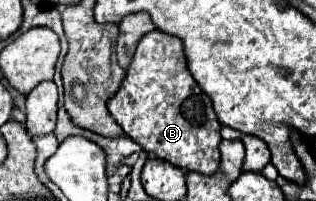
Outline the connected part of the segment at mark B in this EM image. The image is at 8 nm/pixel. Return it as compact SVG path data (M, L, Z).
M158 29L142 37L130 69L126 71L126 79L122 81L120 91L110 99L108 109L124 133L146 153L184 171L212 175L220 169L218 145L222 141L222 125L218 123L210 97L198 87L188 71L184 45L178 37Z

